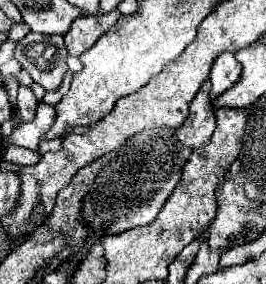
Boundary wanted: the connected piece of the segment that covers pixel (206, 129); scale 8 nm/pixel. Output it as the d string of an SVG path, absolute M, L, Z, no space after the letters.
M205 81L190 103L190 115L177 130L177 139L187 147L207 145L216 129L216 118L209 101L209 91L211 83Z

